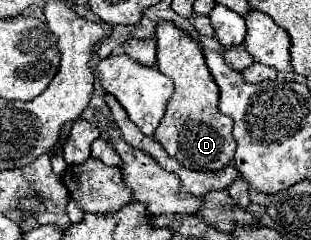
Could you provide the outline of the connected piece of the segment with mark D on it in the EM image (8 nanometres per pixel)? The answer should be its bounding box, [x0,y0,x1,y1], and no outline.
[155,22,235,170]

